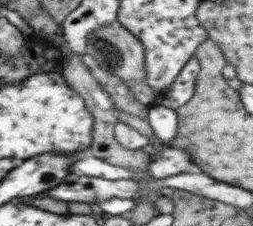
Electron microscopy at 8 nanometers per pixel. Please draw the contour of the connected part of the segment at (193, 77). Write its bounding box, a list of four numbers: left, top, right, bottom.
[158,56,201,110]

